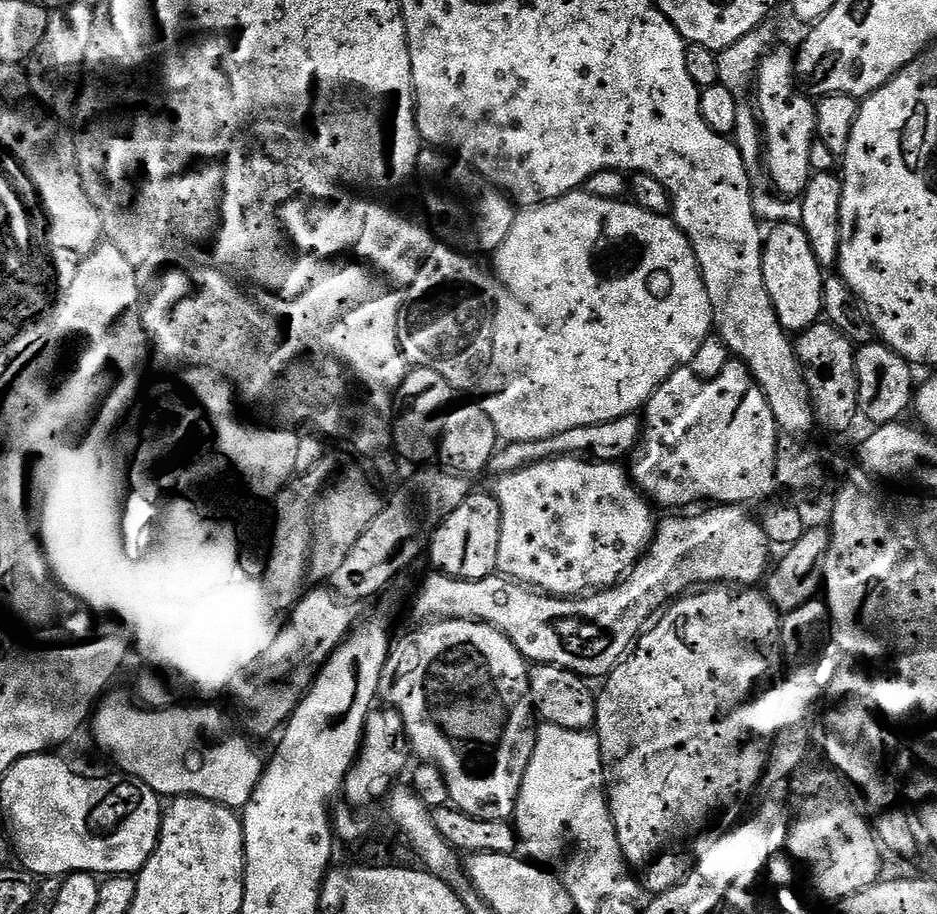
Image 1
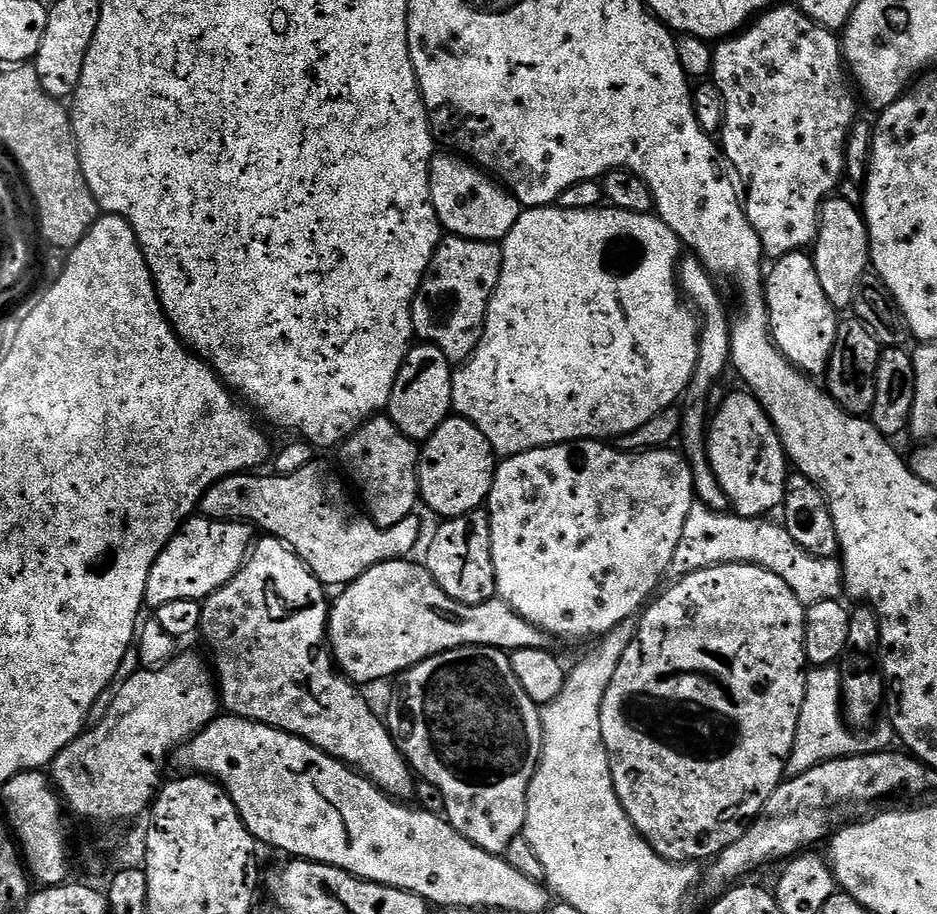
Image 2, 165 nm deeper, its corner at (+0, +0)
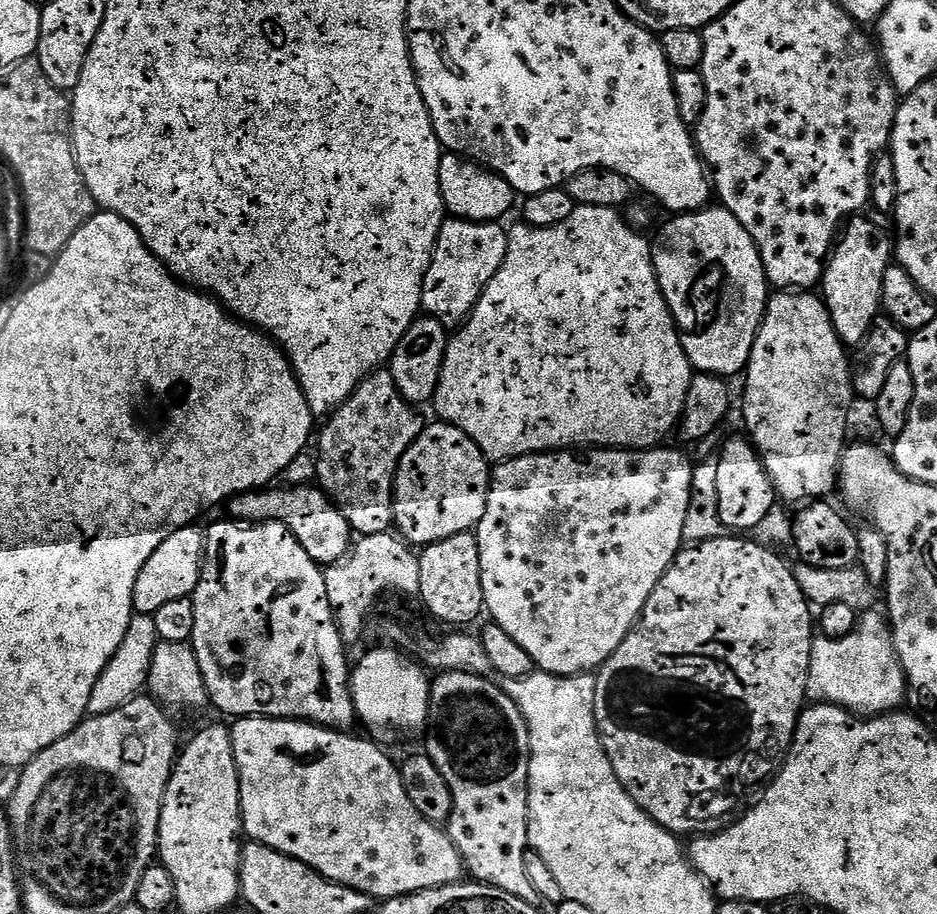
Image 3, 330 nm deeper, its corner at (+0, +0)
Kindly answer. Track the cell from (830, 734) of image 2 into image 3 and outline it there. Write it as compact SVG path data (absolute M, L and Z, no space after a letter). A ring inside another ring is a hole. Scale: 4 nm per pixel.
M873 610L863 613L859 617L856 629L842 638L835 640L820 634L813 639L806 693L809 701L836 704L840 708L848 709L849 712L871 718L897 711L903 705L900 703L906 700L908 695L908 679L904 676L904 670L895 650L891 623L883 611Z

